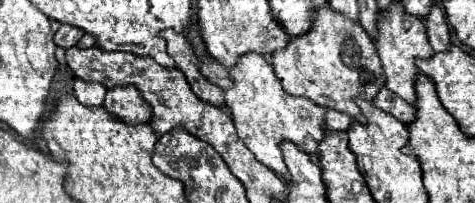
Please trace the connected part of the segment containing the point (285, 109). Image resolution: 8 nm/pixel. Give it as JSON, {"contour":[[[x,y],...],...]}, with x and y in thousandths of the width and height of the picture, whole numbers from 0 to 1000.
{"contour":[[[520,266],[503,296],[503,315],[486,345],[469,335],[461,305],[453,305],[448,286],[436,296],[419,296],[419,335],[423,365],[453,424],[461,424],[474,463],[478,522],[491,562],[491,601],[499,631],[503,680],[512,690],[512,709],[537,759],[537,778],[562,818],[566,837],[575,837],[587,877],[600,887],[600,906],[613,897],[608,837],[596,798],[596,759],[592,759],[592,700],[617,700],[634,749],[655,759],[655,768],[672,768],[672,700],[684,670],[684,542],[655,512],[651,493],[629,493],[629,483],[613,483],[587,384],[575,355],[575,325],[545,266]]]}

